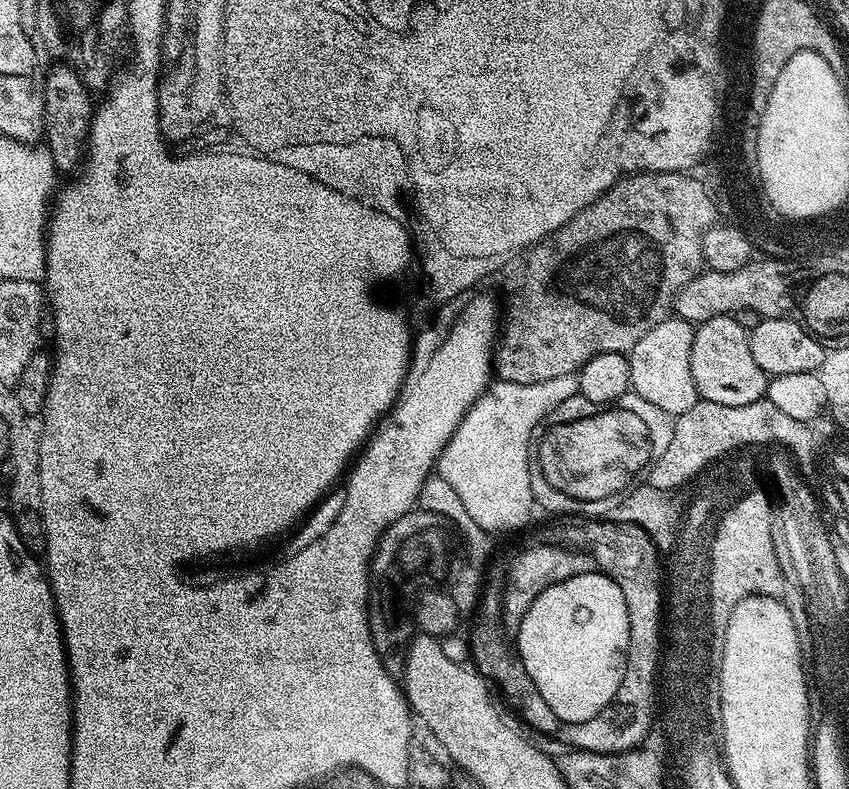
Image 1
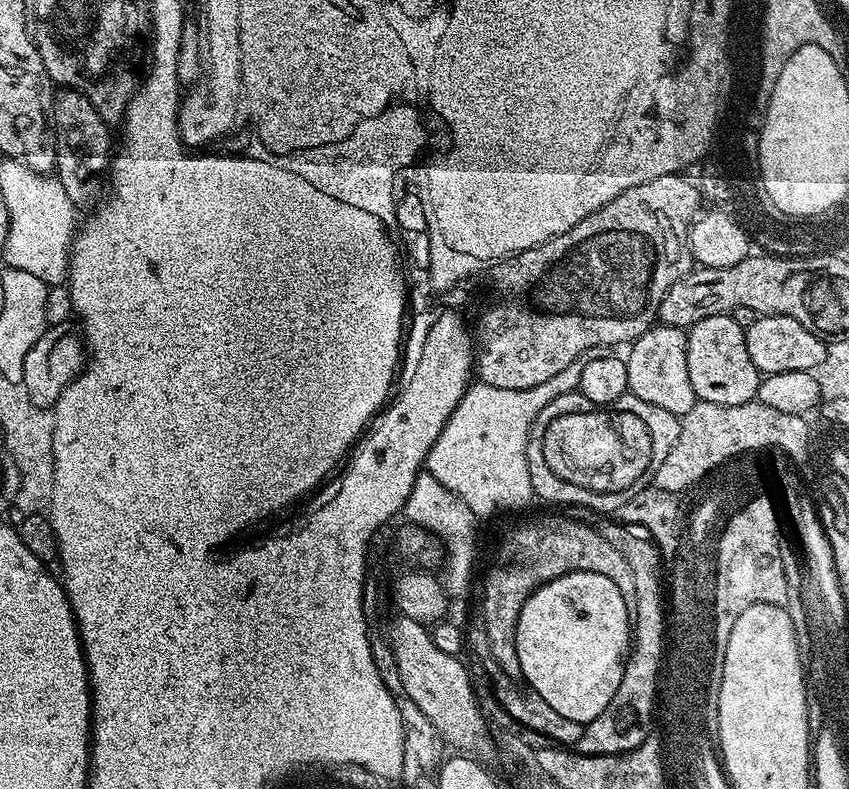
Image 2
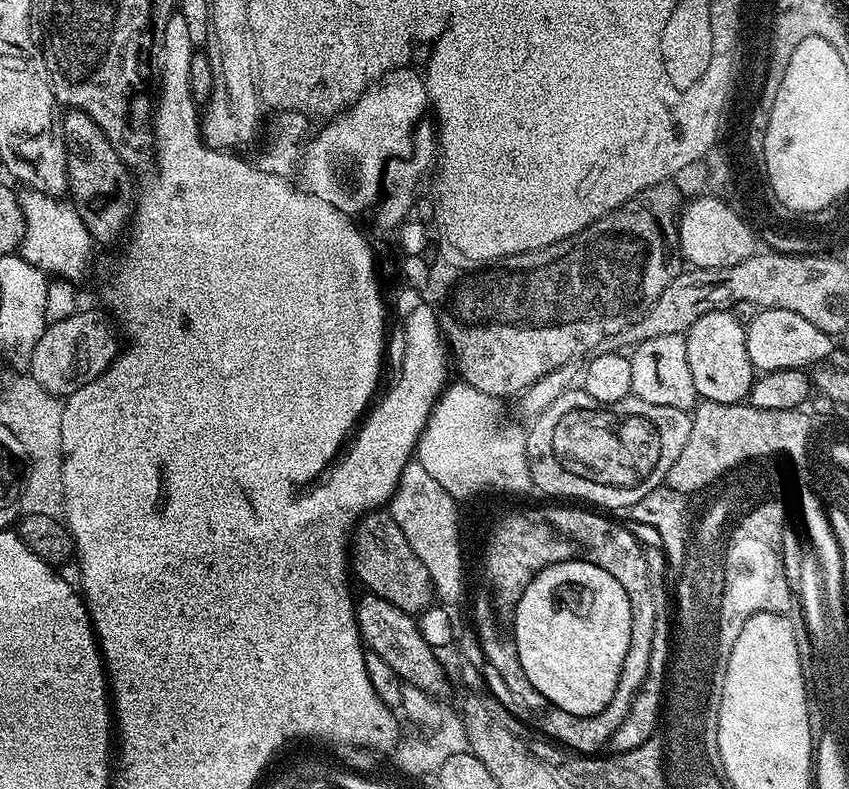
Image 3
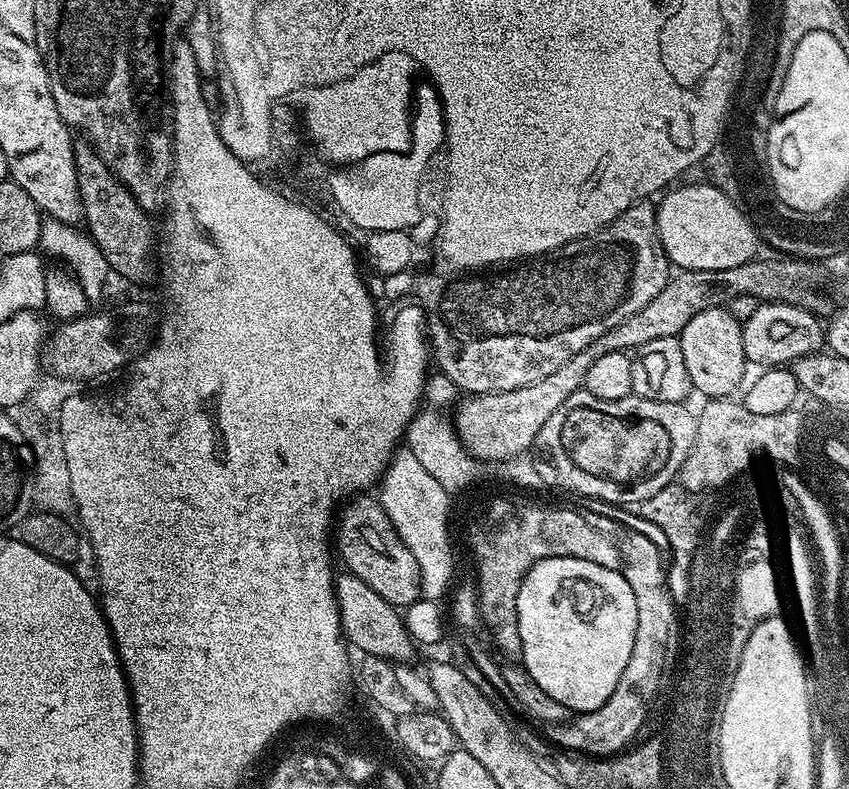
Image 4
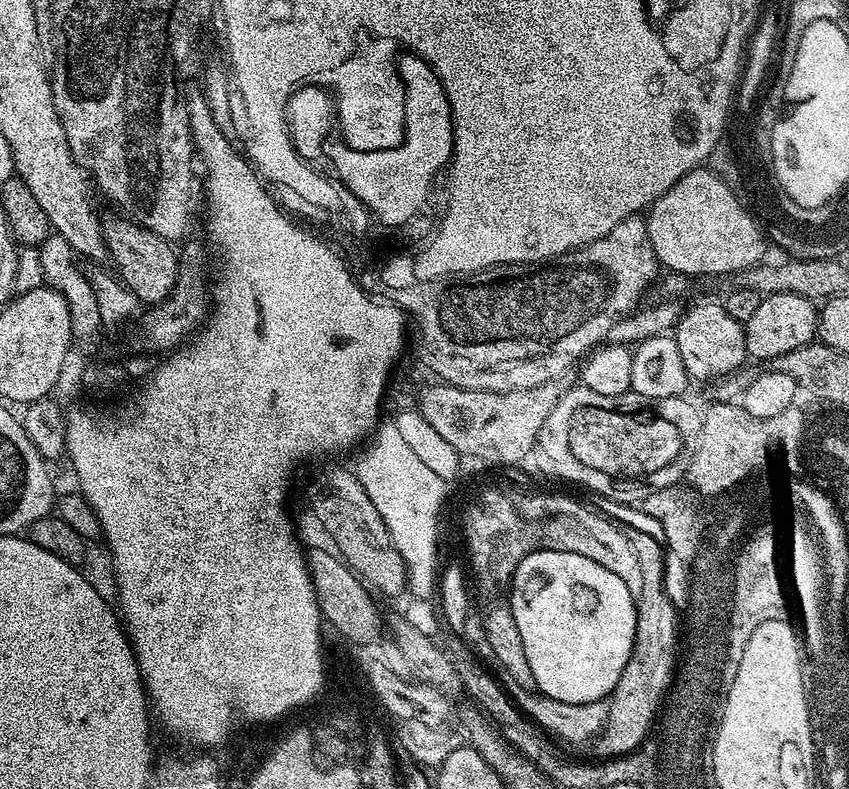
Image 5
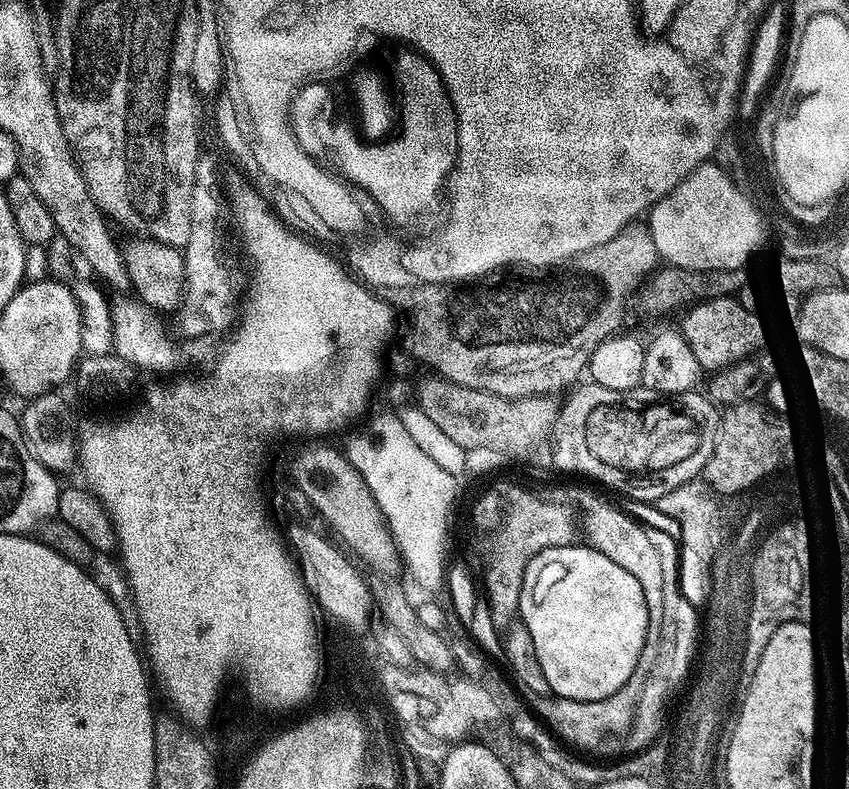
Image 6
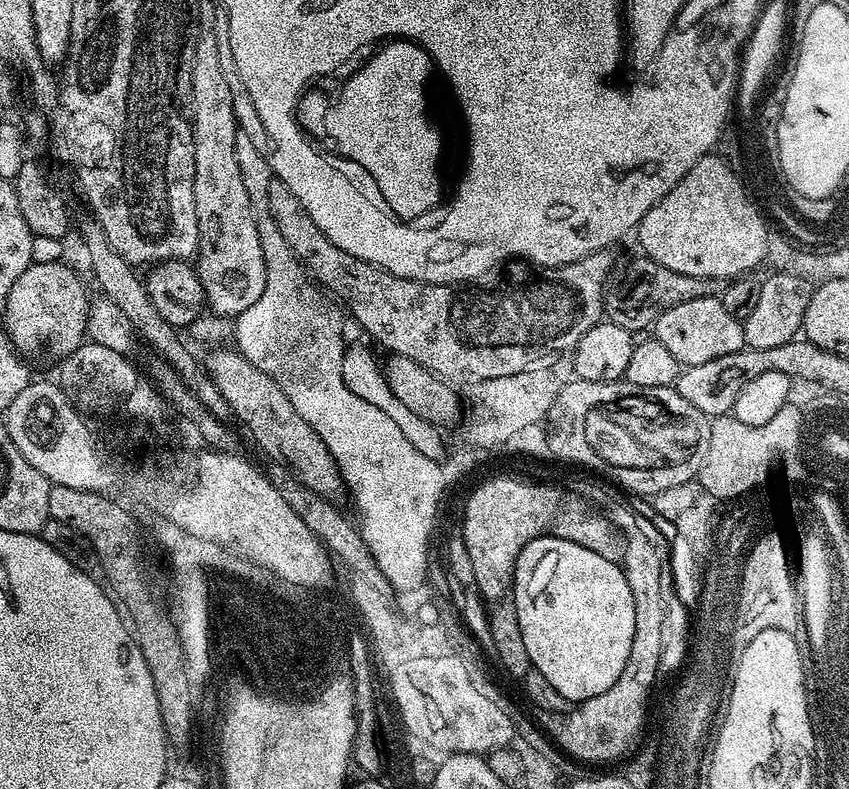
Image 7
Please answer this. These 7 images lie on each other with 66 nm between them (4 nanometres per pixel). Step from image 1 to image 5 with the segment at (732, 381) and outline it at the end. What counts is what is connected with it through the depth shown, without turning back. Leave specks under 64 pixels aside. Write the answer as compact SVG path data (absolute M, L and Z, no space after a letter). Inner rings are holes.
M696 304L681 315L674 329L674 339L682 354L689 377L693 381L715 382L721 376L730 376L743 369L744 360L749 359L744 341L745 325L729 314L727 307L720 304Z

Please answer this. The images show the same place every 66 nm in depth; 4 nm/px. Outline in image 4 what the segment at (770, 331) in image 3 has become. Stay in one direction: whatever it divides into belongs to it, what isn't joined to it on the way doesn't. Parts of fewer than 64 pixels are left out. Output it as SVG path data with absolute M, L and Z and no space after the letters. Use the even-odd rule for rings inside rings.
M760 302L757 303L754 314L742 321L742 346L748 359L749 365L762 364L765 369L777 366L790 366L798 358L809 356L821 351L826 344L826 328L821 317L815 312L800 307L798 304L785 304L783 302Z

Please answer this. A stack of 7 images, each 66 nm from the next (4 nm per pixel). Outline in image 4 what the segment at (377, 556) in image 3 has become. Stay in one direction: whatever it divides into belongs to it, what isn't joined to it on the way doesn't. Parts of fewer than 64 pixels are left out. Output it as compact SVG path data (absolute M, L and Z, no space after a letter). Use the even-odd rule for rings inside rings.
M372 494L357 495L339 509L338 523L334 528L334 548L339 559L340 556L344 559L348 567L345 569L351 575L362 578L362 582L366 582L374 594L390 602L397 610L403 610L421 599L418 562L414 562L414 554L410 554L394 530L379 499L375 495L368 495Z

